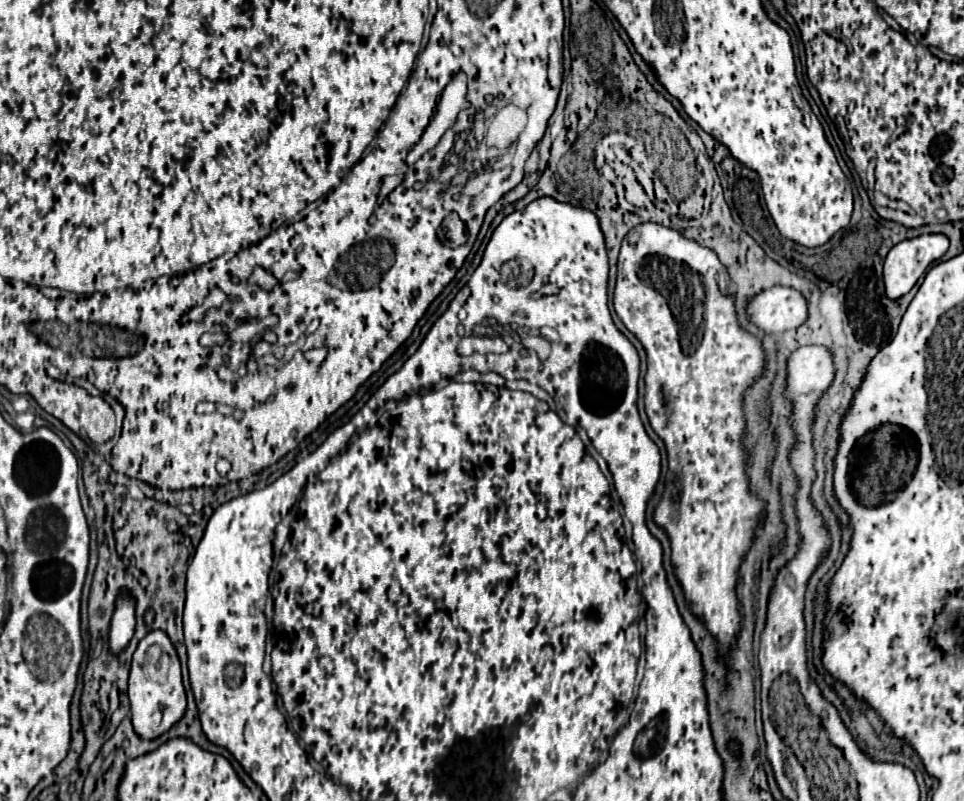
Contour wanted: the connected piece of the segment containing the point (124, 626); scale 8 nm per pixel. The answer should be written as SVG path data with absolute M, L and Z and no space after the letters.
M126 593L118 597L112 627L110 627L110 649L112 653L120 653L134 635L134 599Z

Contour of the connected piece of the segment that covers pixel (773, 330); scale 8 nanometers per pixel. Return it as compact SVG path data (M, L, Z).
M776 287L760 293L750 303L750 319L770 335L798 329L808 319L808 299L790 287Z

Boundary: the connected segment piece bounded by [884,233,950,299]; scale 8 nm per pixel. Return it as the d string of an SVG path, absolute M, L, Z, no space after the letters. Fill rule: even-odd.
M926 233L894 245L884 263L884 285L892 299L906 295L926 269L948 251L948 237L942 233Z

